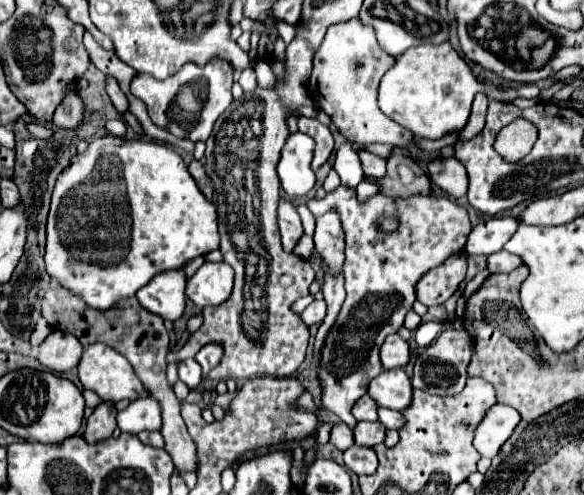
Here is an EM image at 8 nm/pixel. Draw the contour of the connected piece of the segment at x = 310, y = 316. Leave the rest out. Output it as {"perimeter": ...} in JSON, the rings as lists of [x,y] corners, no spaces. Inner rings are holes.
{"perimeter":[[[320,299],[320,301],[312,301],[304,311],[302,311],[302,321],[310,327],[310,325],[316,325],[316,323],[322,323],[326,315],[326,301]]]}

